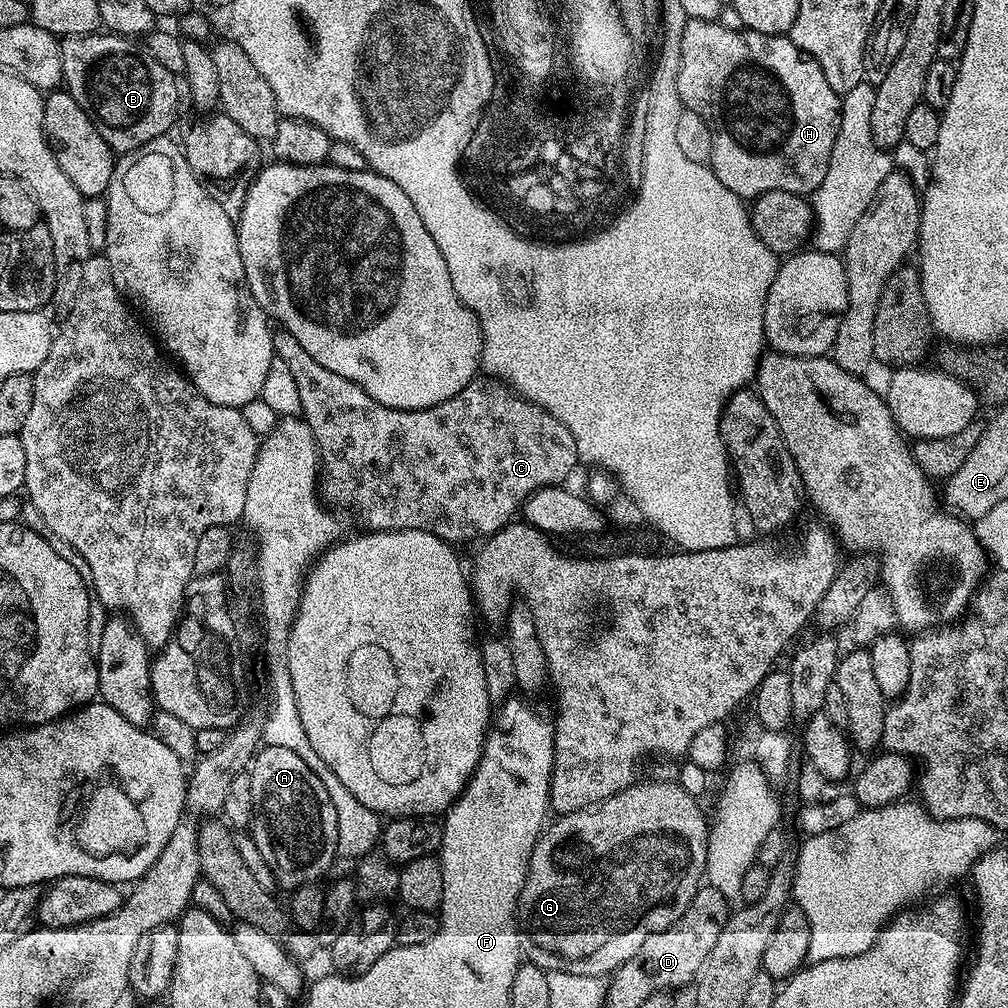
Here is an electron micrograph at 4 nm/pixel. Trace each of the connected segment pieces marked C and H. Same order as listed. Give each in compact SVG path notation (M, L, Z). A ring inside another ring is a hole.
M273 331L272 350L276 358L286 362L298 388L299 415L314 434L320 457L318 488L323 499L329 505L349 508L344 510L356 515L368 532L422 530L453 546L460 546L463 540L483 541L507 526L530 494L563 485L580 460L574 434L554 414L516 395L499 378L477 378L438 406L407 412L374 402L362 386L314 362L294 334Z
M688 20L682 34L682 46L680 47L680 69L678 70L678 94L680 103L685 109L698 114L706 122L710 130L710 167L718 182L726 186L726 190L733 192L741 198L755 198L766 194L770 190L786 190L796 196L807 197L815 192L818 186L822 186L822 178L826 178L826 170L830 166L830 154L834 150L834 142L838 138L840 129L840 102L841 93L832 89L830 82L826 82L826 74L822 74L822 66L806 54L787 36L771 36L761 32L747 30L726 30L719 22L711 20Z

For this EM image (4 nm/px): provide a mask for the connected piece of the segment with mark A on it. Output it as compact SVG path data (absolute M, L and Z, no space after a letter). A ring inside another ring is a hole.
M264 746L252 757L250 765L252 777L252 802L258 813L258 820L268 827L272 835L272 845L266 848L266 857L271 865L272 874L276 883L282 889L295 890L304 885L315 885L320 875L332 864L332 859L337 859L336 843L338 842L338 816L334 814L334 802L330 802L330 794L326 794L326 786L294 754L294 750L286 750L282 746Z

